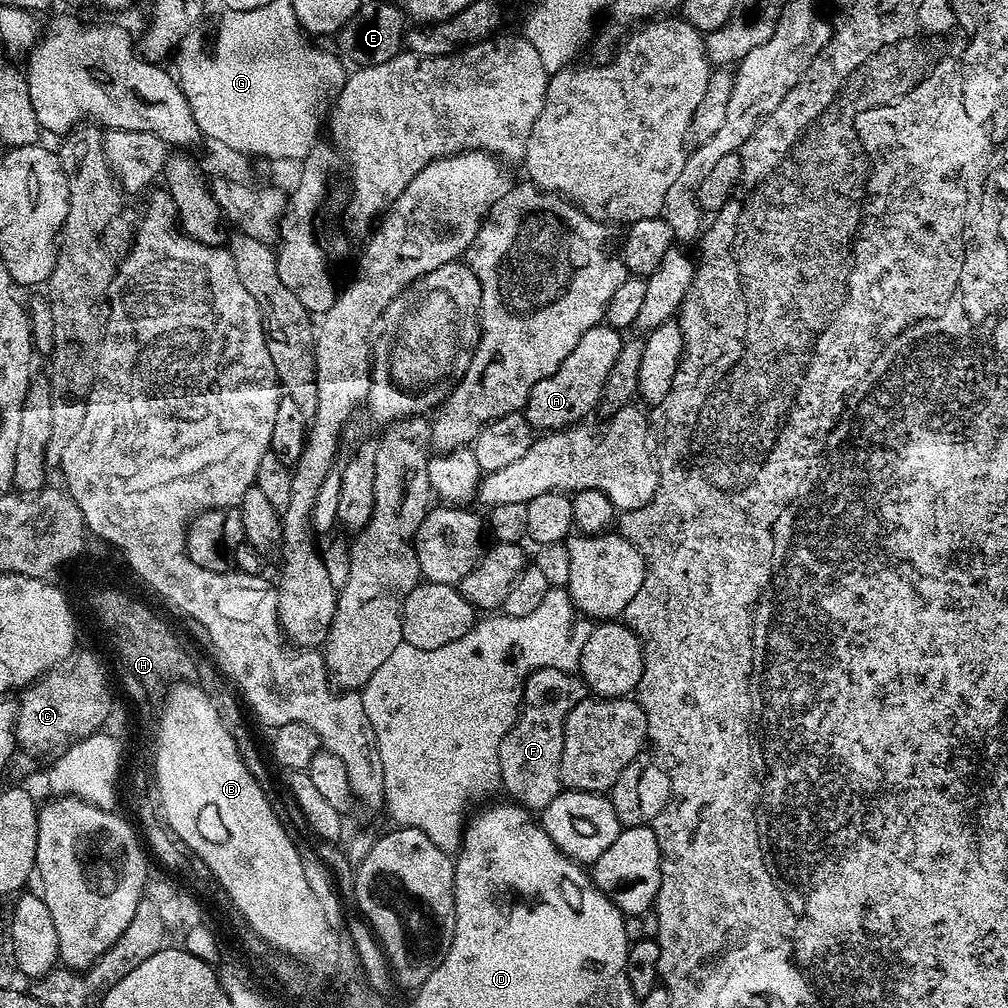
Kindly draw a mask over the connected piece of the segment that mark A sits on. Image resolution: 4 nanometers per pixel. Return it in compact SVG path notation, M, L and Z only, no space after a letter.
M608 323L595 324L586 334L582 334L582 342L570 350L566 362L558 366L550 378L542 378L538 386L530 394L526 405L526 415L533 429L541 433L560 432L563 428L571 428L583 421L584 416L600 403L600 395L604 392L606 380L610 378L610 370L618 359L624 340L619 328L611 328Z

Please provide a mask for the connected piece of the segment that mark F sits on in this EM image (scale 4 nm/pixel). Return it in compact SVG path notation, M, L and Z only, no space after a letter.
M543 668L528 675L523 690L520 717L498 746L498 770L503 791L508 791L507 799L528 809L529 813L539 814L562 791L560 771L566 718L570 710L586 698L586 689L576 672Z

